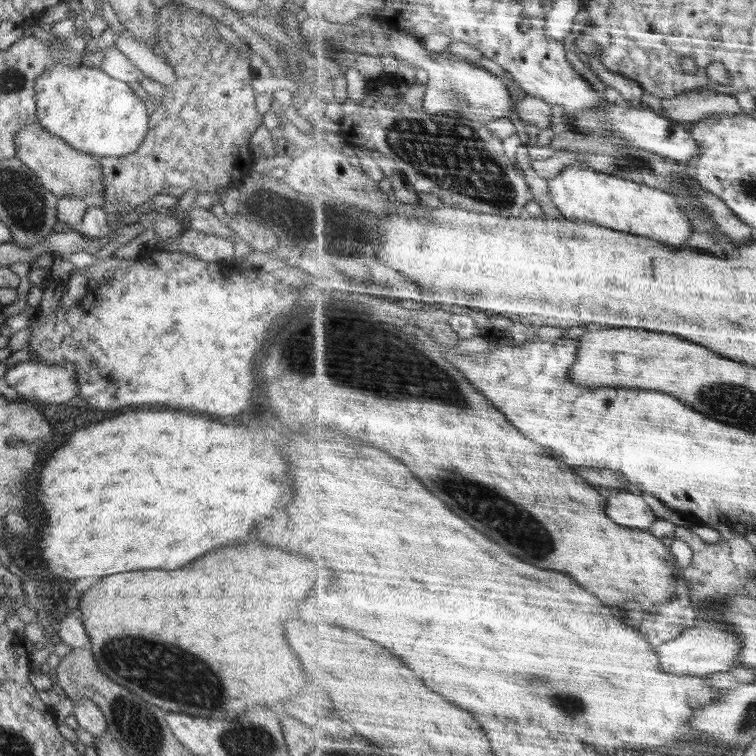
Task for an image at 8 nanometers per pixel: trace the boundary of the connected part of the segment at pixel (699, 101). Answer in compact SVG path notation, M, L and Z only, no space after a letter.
M700 88L671 99L661 99L646 94L644 107L650 102L652 108L665 117L691 125L702 119L720 115L737 115L743 112L734 94L716 92L711 88Z

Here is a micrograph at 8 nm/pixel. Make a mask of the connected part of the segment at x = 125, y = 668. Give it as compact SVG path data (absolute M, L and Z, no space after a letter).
M252 540L246 544L216 548L212 554L204 554L180 570L136 570L106 576L84 592L79 610L91 644L89 649L98 668L110 680L168 712L213 719L214 714L224 708L224 719L238 720L248 706L272 706L284 702L298 694L306 684L304 670L284 640L282 624L288 618L298 618L298 614L294 614L296 606L312 588L330 586L332 578L334 574L328 562L292 556L284 550Z

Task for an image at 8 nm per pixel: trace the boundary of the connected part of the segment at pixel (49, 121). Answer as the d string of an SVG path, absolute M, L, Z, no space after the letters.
M57 62L36 78L34 86L37 122L50 134L58 136L72 148L98 157L119 157L133 153L145 139L149 116L145 101L137 97L129 83L108 76L100 68L66 66Z

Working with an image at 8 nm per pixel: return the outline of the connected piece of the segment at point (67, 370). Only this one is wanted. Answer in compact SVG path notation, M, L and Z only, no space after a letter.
M24 361L10 367L5 377L8 386L27 401L62 404L79 394L80 387L73 362L48 366L39 361Z

